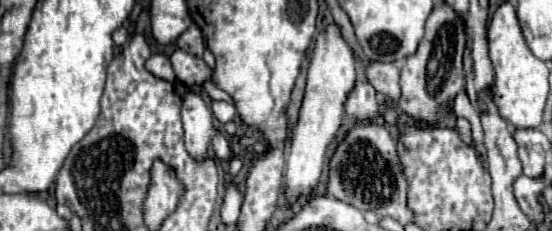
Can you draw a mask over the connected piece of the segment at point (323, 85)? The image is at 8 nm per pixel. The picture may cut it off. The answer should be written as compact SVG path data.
M331 24L317 36L307 72L305 96L299 108L299 120L291 134L287 170L285 170L285 206L291 206L301 196L311 196L315 192L325 166L329 144L335 140L337 130L341 128L345 118L345 100L353 88L355 88L353 52L343 40L337 24Z

